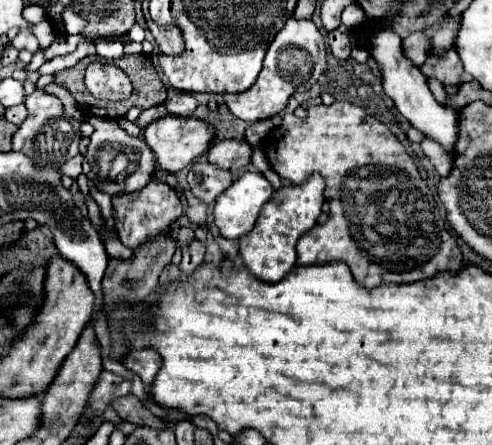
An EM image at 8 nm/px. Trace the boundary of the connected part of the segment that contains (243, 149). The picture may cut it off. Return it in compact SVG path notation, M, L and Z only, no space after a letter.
M222 140L208 150L208 162L226 170L238 170L252 162L252 146L246 140Z

